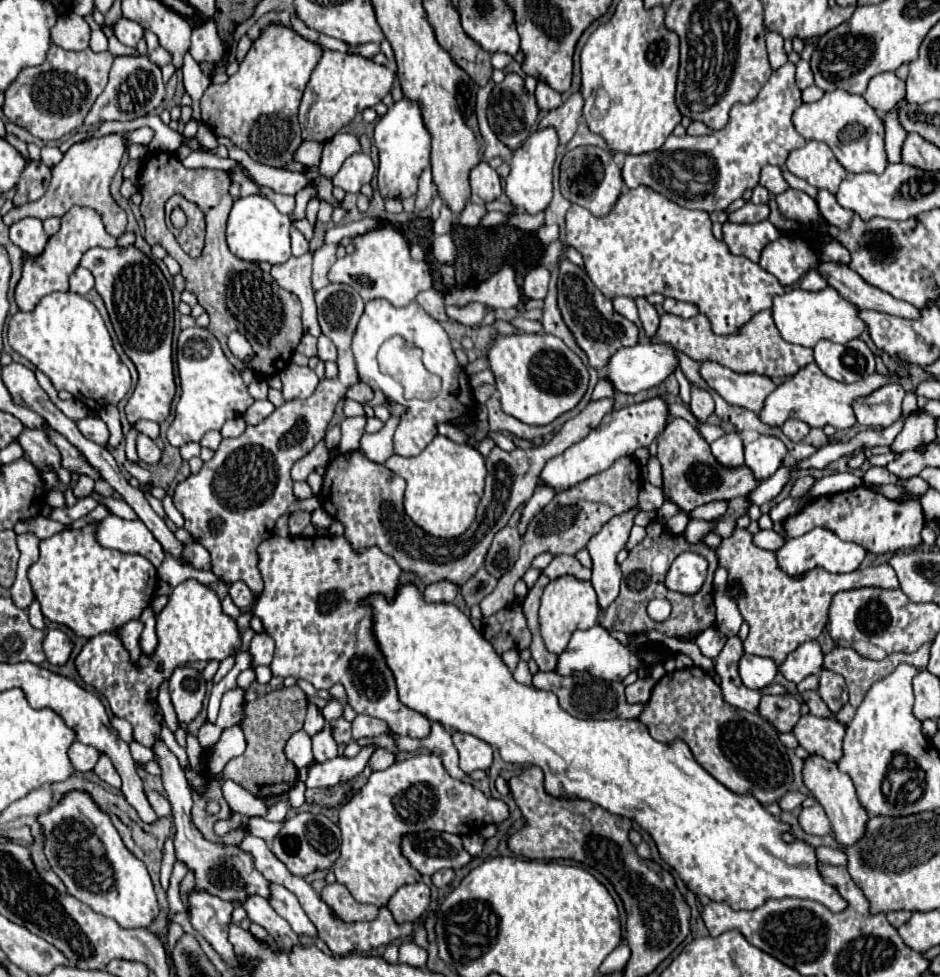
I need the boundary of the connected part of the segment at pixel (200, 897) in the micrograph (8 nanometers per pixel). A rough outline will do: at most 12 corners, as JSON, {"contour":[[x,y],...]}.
{"contour":[[188,893],[192,927],[226,961],[234,961],[228,923],[234,905]]}

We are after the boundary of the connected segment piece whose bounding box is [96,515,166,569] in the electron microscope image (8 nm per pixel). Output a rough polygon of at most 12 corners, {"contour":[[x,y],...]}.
{"contour":[[108,515],[98,523],[102,547],[146,557],[156,569],[164,549],[146,525]]}

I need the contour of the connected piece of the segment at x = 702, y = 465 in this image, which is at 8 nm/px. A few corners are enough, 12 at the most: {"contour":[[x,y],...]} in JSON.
{"contour":[[684,419],[658,435],[664,497],[686,513],[728,501],[716,535],[728,537],[758,485],[724,469]]}

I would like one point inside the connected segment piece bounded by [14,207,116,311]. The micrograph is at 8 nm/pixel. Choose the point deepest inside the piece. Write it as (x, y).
(81, 229)

